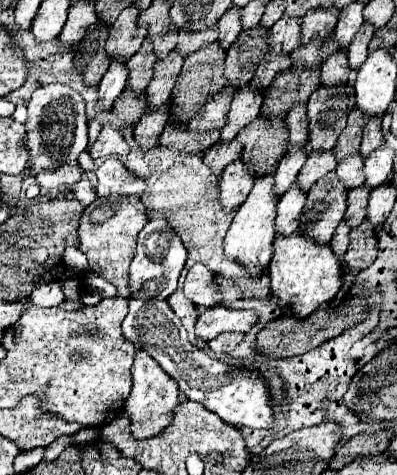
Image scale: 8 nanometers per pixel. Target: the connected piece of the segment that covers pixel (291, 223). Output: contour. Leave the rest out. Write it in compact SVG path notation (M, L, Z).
M294 182L288 192L278 202L278 216L276 216L276 234L292 234L300 224L300 214L306 206L306 192Z

